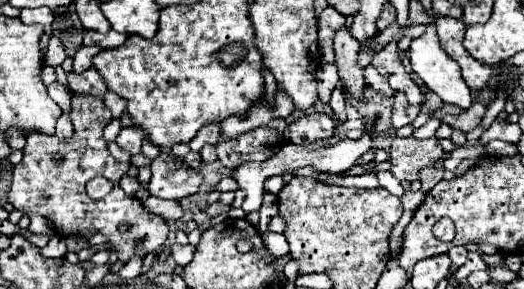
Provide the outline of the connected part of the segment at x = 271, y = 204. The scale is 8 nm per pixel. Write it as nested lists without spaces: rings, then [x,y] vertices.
[[[265,193],[265,199],[263,199],[263,207],[259,209],[259,215],[261,215],[261,221],[257,225],[257,231],[259,233],[265,233],[267,231],[267,225],[271,221],[271,217],[275,217],[279,211],[277,211],[277,197],[271,195],[271,193]]]

